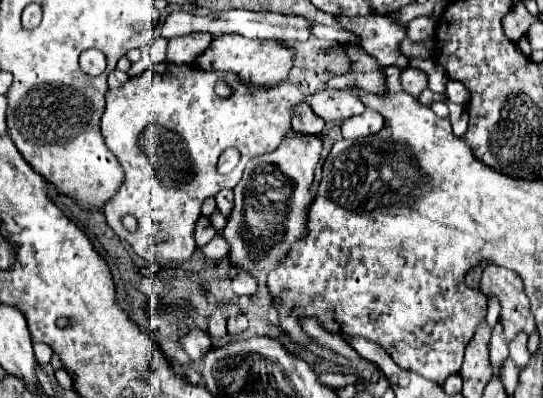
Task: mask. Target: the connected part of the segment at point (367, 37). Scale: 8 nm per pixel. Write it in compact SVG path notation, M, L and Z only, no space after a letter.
M336 16L344 30L360 38L364 52L374 56L382 68L398 66L406 68L408 58L402 54L400 44L406 36L406 24L400 24L386 16Z

